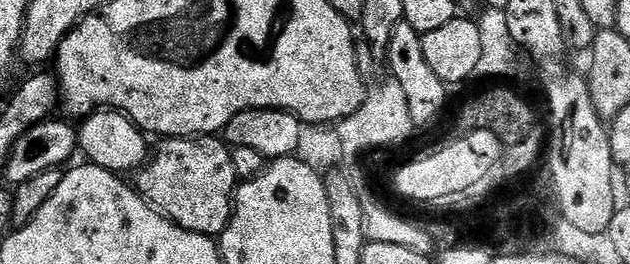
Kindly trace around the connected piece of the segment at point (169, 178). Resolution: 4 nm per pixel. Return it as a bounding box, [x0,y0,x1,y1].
[138,135,237,239]

